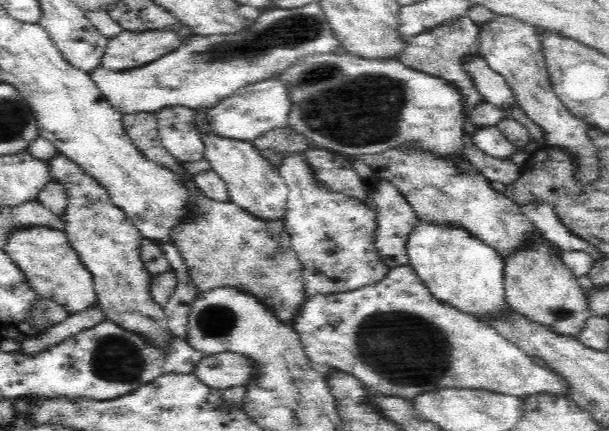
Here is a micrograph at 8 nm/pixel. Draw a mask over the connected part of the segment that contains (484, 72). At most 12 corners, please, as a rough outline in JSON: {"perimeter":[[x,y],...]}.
{"perimeter":[[484,62],[469,67],[487,101],[508,109],[511,90]]}

